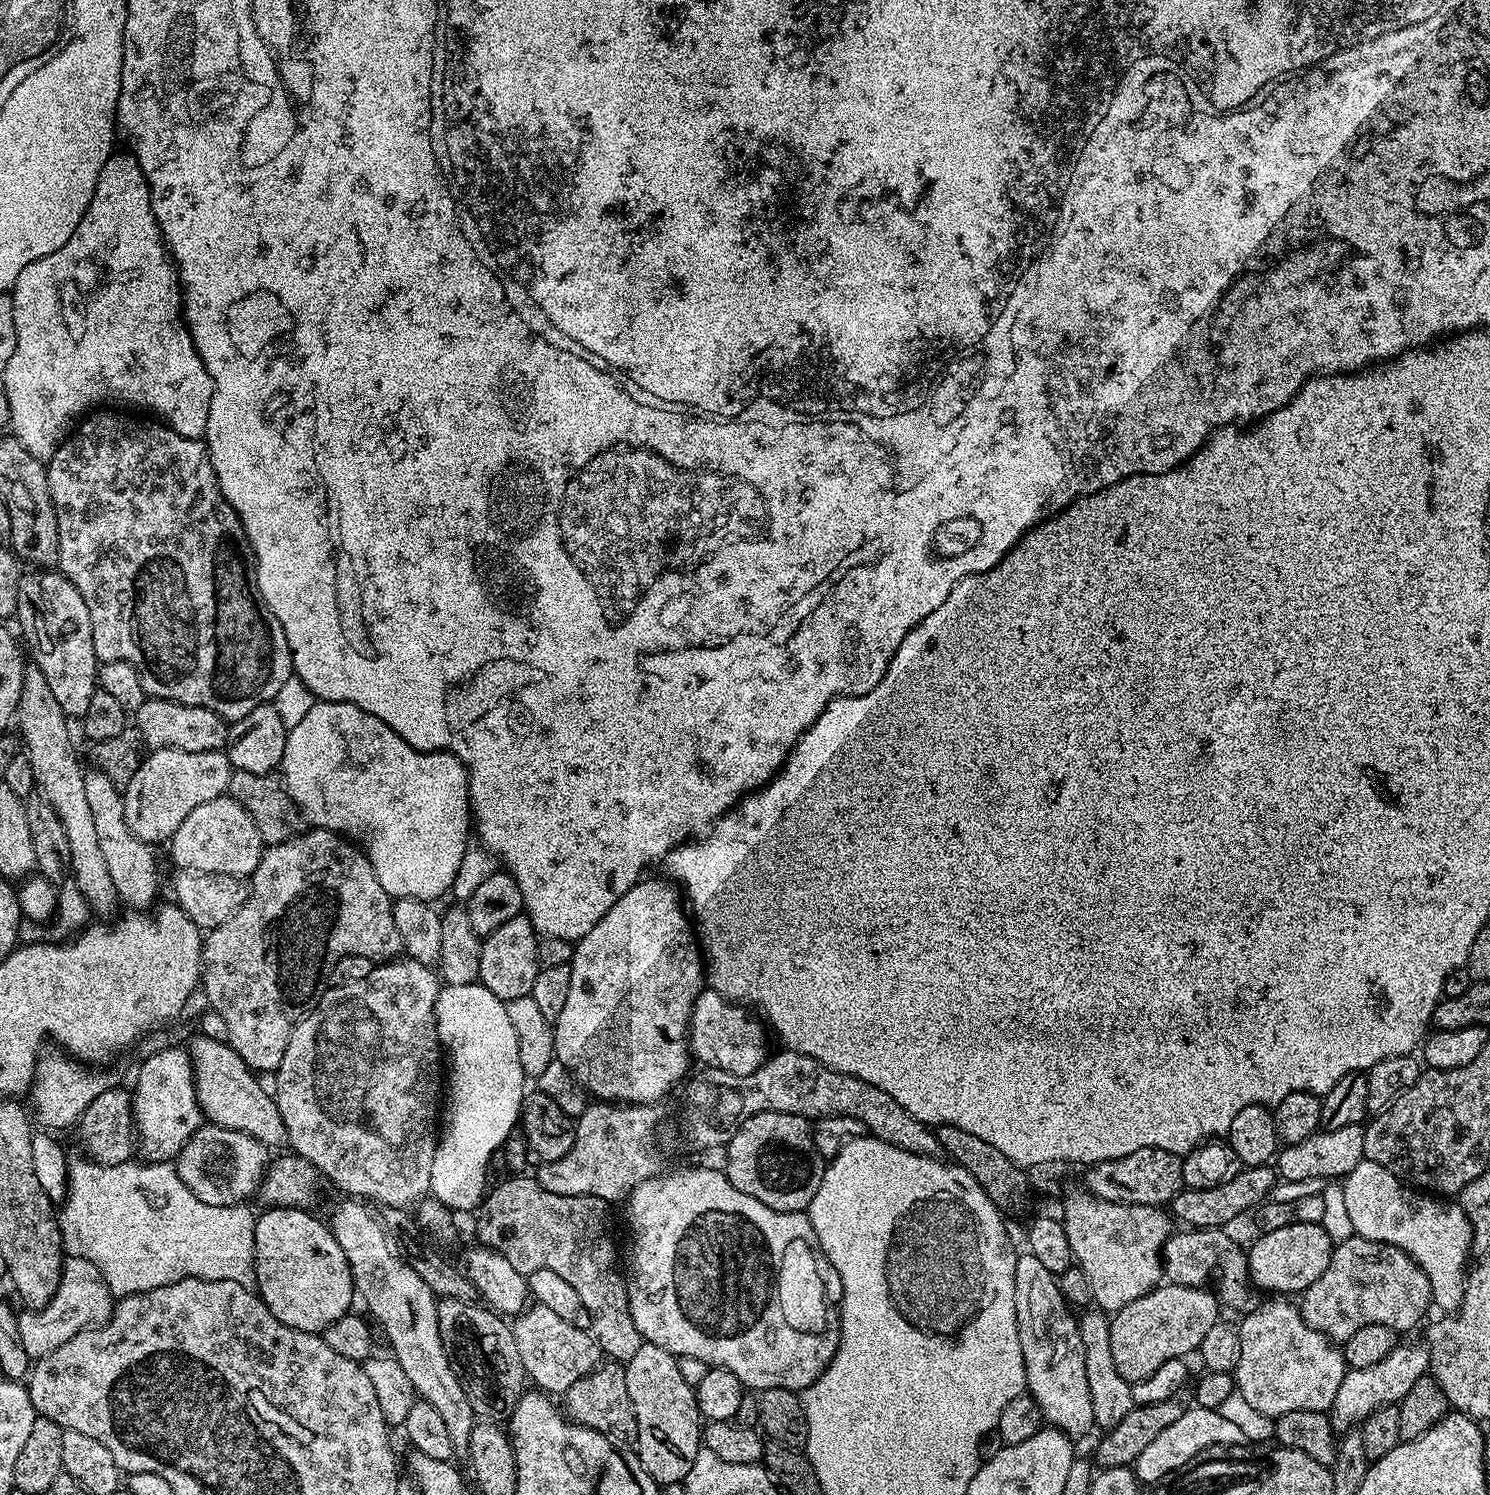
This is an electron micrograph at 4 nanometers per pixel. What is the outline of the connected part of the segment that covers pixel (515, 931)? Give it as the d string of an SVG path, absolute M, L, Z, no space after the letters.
M526 914L510 918L510 922L498 926L494 934L483 937L480 942L482 960L478 962L479 983L490 990L490 994L505 1002L514 998L530 996L534 990L534 978L538 978L541 962L538 958L538 933Z

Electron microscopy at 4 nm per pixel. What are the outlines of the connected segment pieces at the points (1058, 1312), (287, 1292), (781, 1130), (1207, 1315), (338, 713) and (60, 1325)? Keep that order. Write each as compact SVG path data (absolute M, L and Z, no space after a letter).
M1031 1254L1016 1258L1014 1306L1027 1395L1034 1398L1041 1417L1051 1427L1072 1438L1072 1404L1088 1404L1091 1398L1080 1325L1073 1309L1064 1303L1057 1277Z
M268 1208L257 1215L254 1230L254 1288L278 1322L303 1332L320 1334L338 1318L349 1315L351 1308L348 1307L354 1301L354 1285L348 1259L346 1254L342 1254L342 1246L338 1246L338 1238L334 1238L331 1227L325 1221L323 1224L312 1214L302 1208Z
M785 1112L754 1114L754 1118L740 1124L740 1129L732 1135L732 1140L726 1145L728 1180L735 1188L742 1190L742 1194L750 1194L750 1198L758 1198L758 1202L770 1206L770 1210L804 1212L808 1203L814 1198L814 1194L818 1194L818 1186L822 1186L826 1167L825 1157L818 1154L812 1141L812 1129L813 1125L802 1116Z
M1171 1282L1161 1283L1151 1288L1145 1296L1122 1306L1114 1313L1110 1320L1110 1347L1111 1357L1114 1358L1115 1369L1118 1374L1130 1385L1136 1384L1139 1380L1150 1378L1158 1366L1162 1366L1171 1360L1183 1360L1191 1357L1199 1349L1202 1338L1220 1319L1222 1304L1215 1291L1207 1292L1207 1287L1201 1286L1191 1288L1185 1284L1174 1284Z
M322 700L310 706L306 718L298 722L298 726L288 729L286 750L279 766L284 781L284 789L290 794L292 801L300 808L301 817L313 828L324 828L328 832L339 832L341 836L355 842L367 856L370 866L374 866L374 874L378 874L378 882L382 882L382 890L396 900L414 898L429 902L439 901L443 892L447 893L454 882L454 874L458 874L458 866L462 866L462 854L470 847L470 801L468 799L468 772L464 763L449 752L419 752L403 740L386 722L382 722L374 714L362 710L353 704L343 704L333 700Z
M65 1255L54 1298L50 1298L44 1308L24 1310L18 1315L18 1334L22 1338L22 1346L26 1346L26 1354L30 1358L50 1354L58 1350L62 1342L70 1342L70 1338L74 1338L74 1334L83 1328L107 1324L112 1319L113 1307L114 1297L107 1284L100 1279L98 1266L94 1266L94 1262L86 1262L86 1258Z

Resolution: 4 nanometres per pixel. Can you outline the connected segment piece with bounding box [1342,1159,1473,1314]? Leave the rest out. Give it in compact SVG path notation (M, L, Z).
M1364 1159L1344 1178L1346 1210L1355 1233L1370 1238L1371 1241L1382 1241L1403 1250L1424 1273L1430 1282L1433 1305L1444 1310L1446 1314L1459 1309L1464 1300L1465 1272L1468 1254L1472 1252L1472 1221L1465 1214L1458 1202L1447 1200L1410 1187L1396 1175L1390 1174L1384 1166Z

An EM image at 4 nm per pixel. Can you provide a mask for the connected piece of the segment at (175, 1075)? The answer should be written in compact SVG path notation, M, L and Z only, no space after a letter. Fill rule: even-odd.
M169 1046L143 1057L140 1062L140 1069L136 1072L136 1088L131 1089L138 1152L149 1164L166 1164L175 1161L184 1143L199 1130L202 1123L192 1060L183 1047Z

